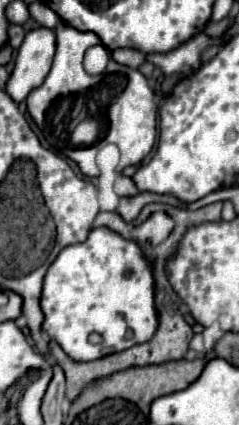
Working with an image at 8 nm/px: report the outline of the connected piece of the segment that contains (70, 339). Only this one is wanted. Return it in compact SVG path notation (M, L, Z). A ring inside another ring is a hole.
M94 228L88 234L86 242L66 246L58 254L44 276L40 308L44 314L42 330L48 332L50 338L56 340L74 362L98 360L102 356L122 352L134 344L142 344L150 340L150 336L154 336L158 326L158 316L154 310L152 270L138 244L122 238L110 228Z

